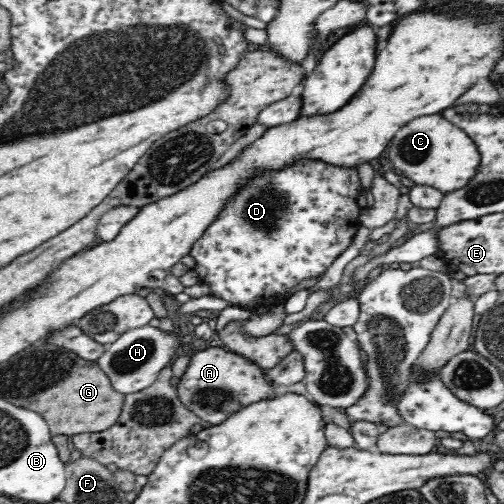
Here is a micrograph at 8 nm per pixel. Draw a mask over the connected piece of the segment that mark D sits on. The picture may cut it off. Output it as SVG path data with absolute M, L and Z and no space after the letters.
M298 160L292 162L290 166L282 166L280 170L276 169L258 169L253 172L253 175L246 179L238 188L238 194L232 194L230 198L223 202L221 211L214 217L214 220L202 231L200 237L193 242L188 254L194 258L193 270L195 271L198 284L208 286L209 295L224 300L232 306L240 306L252 311L268 311L276 302L285 302L286 294L294 288L298 288L304 280L311 278L320 278L330 265L340 256L344 254L344 250L350 246L352 239L358 232L360 226L360 212L363 208L363 203L367 198L368 192L365 192L360 179L358 167L343 167L340 165L332 165L328 162L318 162L318 160Z

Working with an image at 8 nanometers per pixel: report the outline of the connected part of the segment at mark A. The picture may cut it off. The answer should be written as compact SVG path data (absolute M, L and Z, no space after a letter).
M210 347L188 358L187 367L176 386L178 399L185 408L196 414L201 421L220 425L238 410L268 399L271 384L253 362L222 347Z

